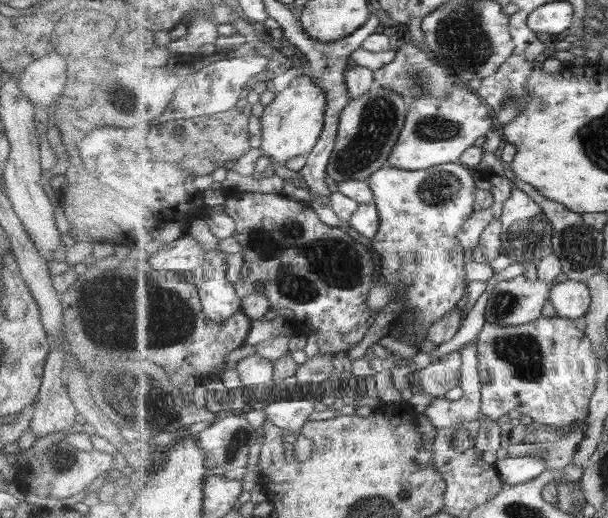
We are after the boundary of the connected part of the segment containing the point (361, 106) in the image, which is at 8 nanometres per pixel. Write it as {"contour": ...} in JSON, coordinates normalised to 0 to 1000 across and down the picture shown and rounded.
{"contour":[[[617,162],[605,180],[576,199],[559,220],[554,282],[549,288],[538,336],[551,349],[605,349],[609,338],[640,313],[648,278],[655,274],[669,232],[673,193],[648,176]]]}

